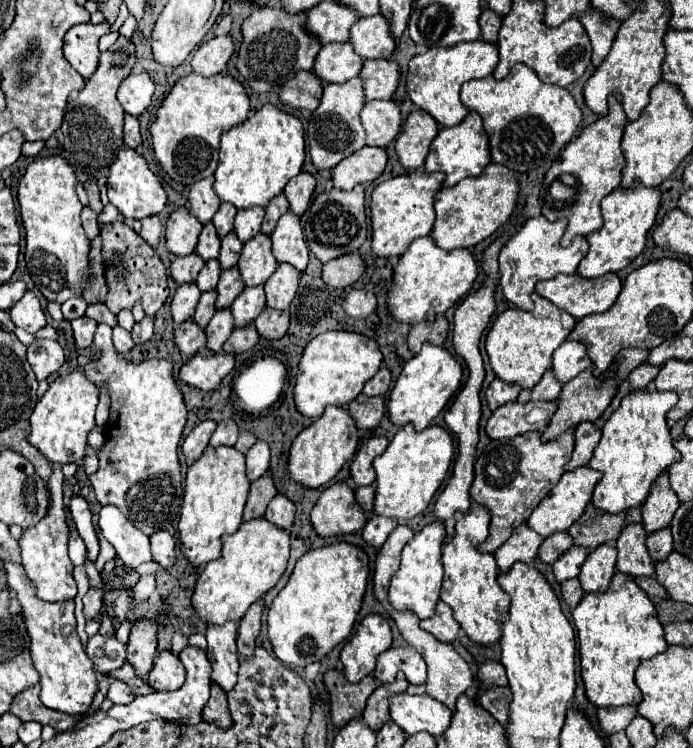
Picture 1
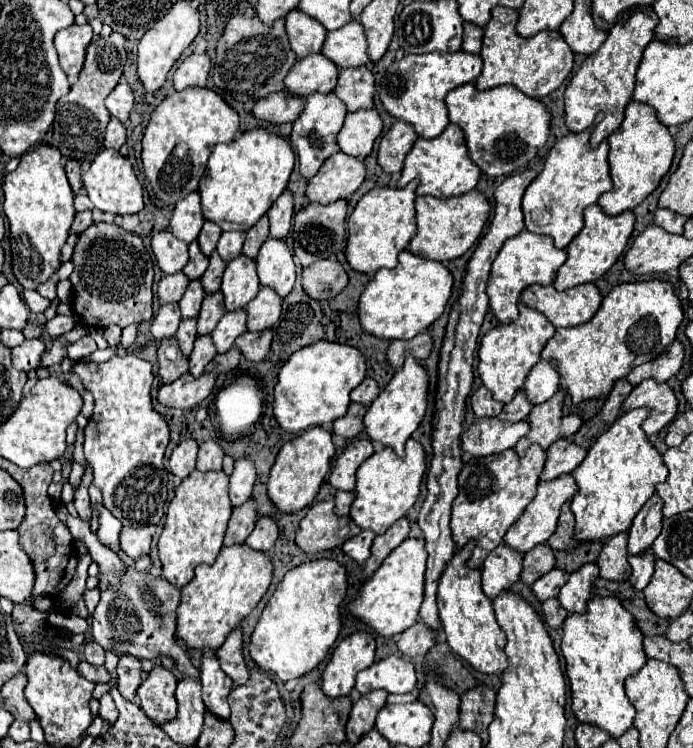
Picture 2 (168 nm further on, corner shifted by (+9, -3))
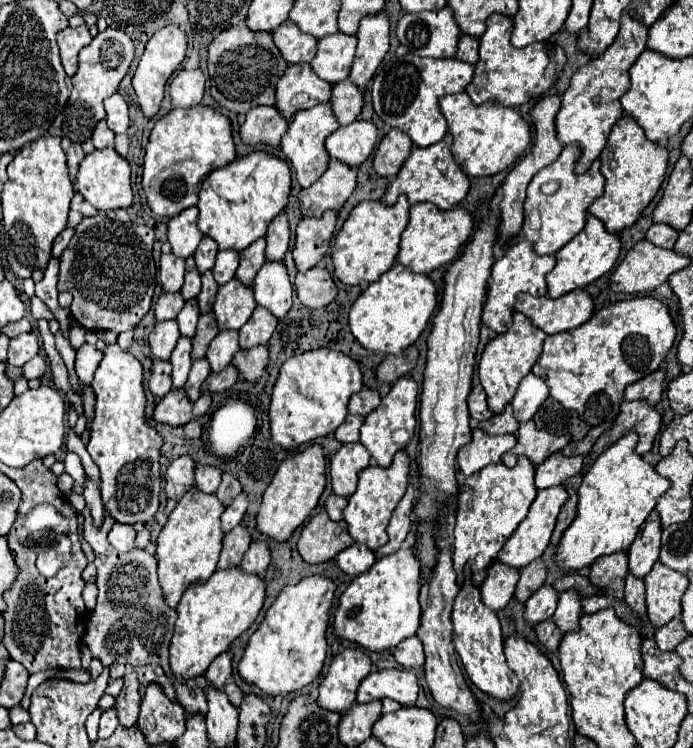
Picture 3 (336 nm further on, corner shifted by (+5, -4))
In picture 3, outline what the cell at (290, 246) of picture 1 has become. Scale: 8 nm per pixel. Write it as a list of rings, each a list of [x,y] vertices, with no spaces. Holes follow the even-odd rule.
[[[267,259],[253,281],[253,291],[257,305],[267,307],[277,319],[283,319],[291,309],[293,299],[293,283],[289,281],[285,263]]]

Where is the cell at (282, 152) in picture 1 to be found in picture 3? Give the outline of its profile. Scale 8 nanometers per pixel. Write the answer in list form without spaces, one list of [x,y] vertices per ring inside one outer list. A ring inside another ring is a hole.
[[[253,151],[245,157],[237,157],[229,165],[213,171],[207,177],[209,185],[199,191],[199,229],[203,235],[213,237],[219,249],[243,251],[255,239],[267,233],[271,219],[287,205],[291,189],[289,165],[265,151]]]

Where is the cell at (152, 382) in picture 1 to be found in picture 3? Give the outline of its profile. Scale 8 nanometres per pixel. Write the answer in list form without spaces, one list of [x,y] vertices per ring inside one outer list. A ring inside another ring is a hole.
[[[117,343],[109,345],[95,371],[91,387],[97,395],[97,411],[87,451],[101,469],[103,505],[117,523],[147,523],[155,517],[161,505],[159,459],[163,437],[147,425],[143,365],[137,357],[119,349]]]

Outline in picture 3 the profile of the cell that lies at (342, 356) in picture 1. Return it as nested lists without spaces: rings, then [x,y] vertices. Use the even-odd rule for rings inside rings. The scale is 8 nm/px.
[[[313,349],[287,359],[273,387],[269,419],[273,441],[283,449],[297,449],[317,437],[335,433],[347,417],[349,397],[363,387],[363,375],[357,361],[343,351]]]

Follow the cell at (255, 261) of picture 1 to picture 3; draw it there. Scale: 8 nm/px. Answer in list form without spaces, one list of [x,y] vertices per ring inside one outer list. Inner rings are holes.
[[[233,277],[229,283],[219,287],[213,305],[219,329],[241,329],[241,325],[245,325],[245,321],[251,317],[255,305],[257,303],[253,299],[253,289]]]

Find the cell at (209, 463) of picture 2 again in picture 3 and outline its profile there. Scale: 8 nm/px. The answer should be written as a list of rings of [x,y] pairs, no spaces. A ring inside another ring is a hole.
[[[197,465],[195,469],[195,485],[205,493],[215,493],[221,483],[221,471],[211,465]]]

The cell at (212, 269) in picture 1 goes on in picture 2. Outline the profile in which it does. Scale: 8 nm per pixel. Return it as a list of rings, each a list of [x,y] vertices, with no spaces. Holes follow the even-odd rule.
[[[201,280],[197,282],[189,282],[185,296],[179,302],[181,308],[181,318],[197,318],[199,310],[201,310],[201,302],[203,302],[205,292],[201,290]]]

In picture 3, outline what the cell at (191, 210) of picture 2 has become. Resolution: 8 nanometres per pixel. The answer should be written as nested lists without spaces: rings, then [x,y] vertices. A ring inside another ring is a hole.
[[[187,207],[169,221],[169,243],[177,257],[189,257],[195,253],[203,235],[197,231],[197,207]]]

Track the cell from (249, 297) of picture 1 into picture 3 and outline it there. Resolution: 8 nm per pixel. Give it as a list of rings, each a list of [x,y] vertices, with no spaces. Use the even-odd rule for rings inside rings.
[[[221,331],[209,345],[207,359],[211,363],[211,371],[221,371],[225,369],[233,355],[239,351],[239,331]]]

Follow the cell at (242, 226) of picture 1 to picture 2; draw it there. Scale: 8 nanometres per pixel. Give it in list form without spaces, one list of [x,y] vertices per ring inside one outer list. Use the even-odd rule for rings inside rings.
[[[235,230],[233,232],[223,232],[221,238],[219,238],[219,244],[217,244],[217,254],[225,262],[231,262],[233,258],[237,258],[241,254],[243,240],[245,240],[245,234],[237,234]]]

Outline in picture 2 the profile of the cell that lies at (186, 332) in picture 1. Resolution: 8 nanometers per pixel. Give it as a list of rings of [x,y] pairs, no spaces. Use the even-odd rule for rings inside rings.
[[[169,338],[159,344],[157,362],[159,362],[161,384],[169,384],[189,370],[189,360],[181,358],[181,350],[177,350],[175,338]]]

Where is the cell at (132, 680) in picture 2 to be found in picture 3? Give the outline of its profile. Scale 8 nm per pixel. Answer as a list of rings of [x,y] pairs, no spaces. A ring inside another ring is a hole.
[[[127,669],[125,675],[123,675],[123,689],[117,697],[117,703],[115,703],[115,709],[119,713],[119,719],[121,719],[121,725],[135,725],[137,723],[137,717],[139,717],[139,703],[141,703],[141,697],[139,697],[139,681],[137,681],[137,671],[135,669]]]

